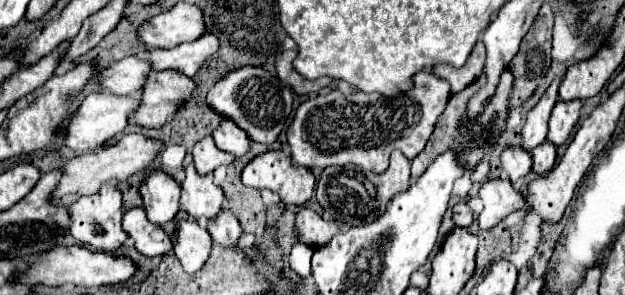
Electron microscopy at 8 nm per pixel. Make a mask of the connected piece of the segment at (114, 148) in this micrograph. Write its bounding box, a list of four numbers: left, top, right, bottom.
[51,134,161,206]

